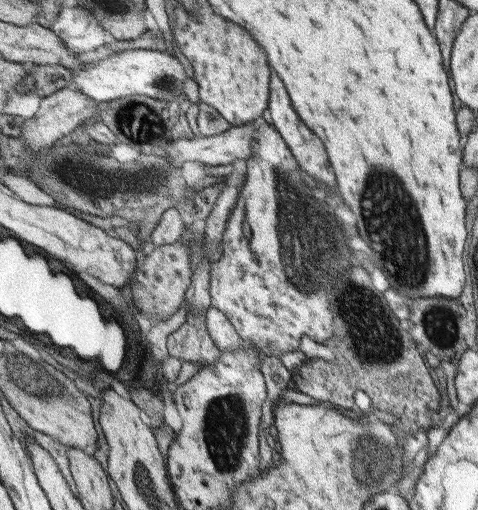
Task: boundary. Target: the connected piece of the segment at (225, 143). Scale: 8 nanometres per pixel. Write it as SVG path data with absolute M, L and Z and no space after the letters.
M252 123L229 126L229 128L222 134L216 136L200 136L192 137L192 139L178 139L178 141L172 140L168 146L166 146L166 153L164 155L170 160L173 166L179 167L184 161L200 161L204 165L226 165L232 163L234 159L246 160L252 155L252 148L250 148L250 142L252 142L252 135L254 135L255 127Z

